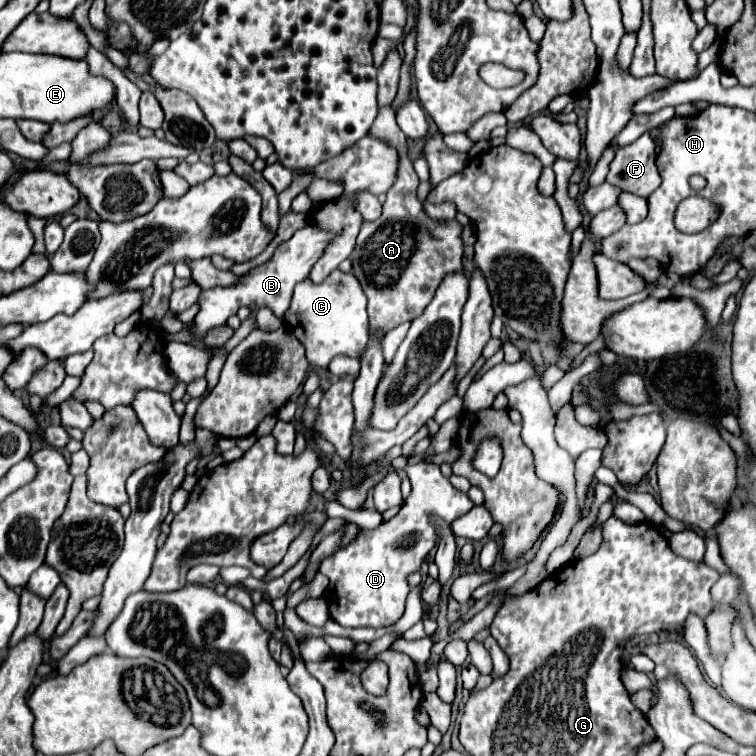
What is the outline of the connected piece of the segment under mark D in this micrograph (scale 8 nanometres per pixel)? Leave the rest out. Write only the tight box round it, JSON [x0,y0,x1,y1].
[324,457,474,627]

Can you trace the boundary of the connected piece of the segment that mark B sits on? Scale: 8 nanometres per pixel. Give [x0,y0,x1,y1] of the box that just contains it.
[190,225,336,351]

